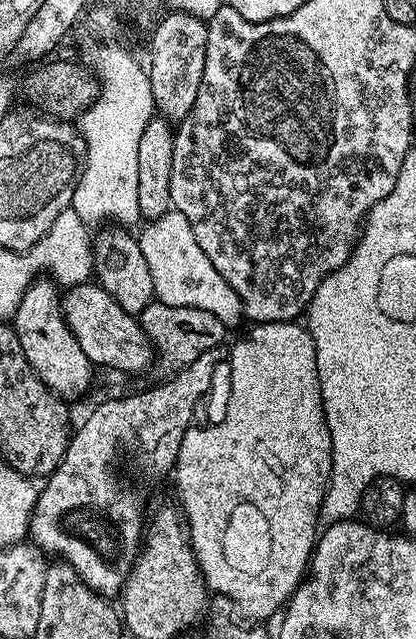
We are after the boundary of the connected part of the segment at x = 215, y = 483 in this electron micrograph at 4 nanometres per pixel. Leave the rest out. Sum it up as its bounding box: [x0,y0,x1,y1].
[171,321,331,621]

